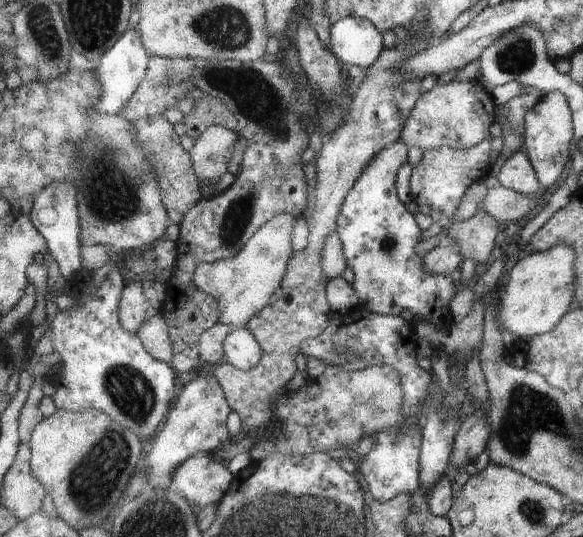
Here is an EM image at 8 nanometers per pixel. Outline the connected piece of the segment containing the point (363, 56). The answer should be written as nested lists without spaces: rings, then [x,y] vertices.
[[[346,17],[330,24],[331,51],[342,65],[370,68],[383,53],[382,31],[367,18]]]

